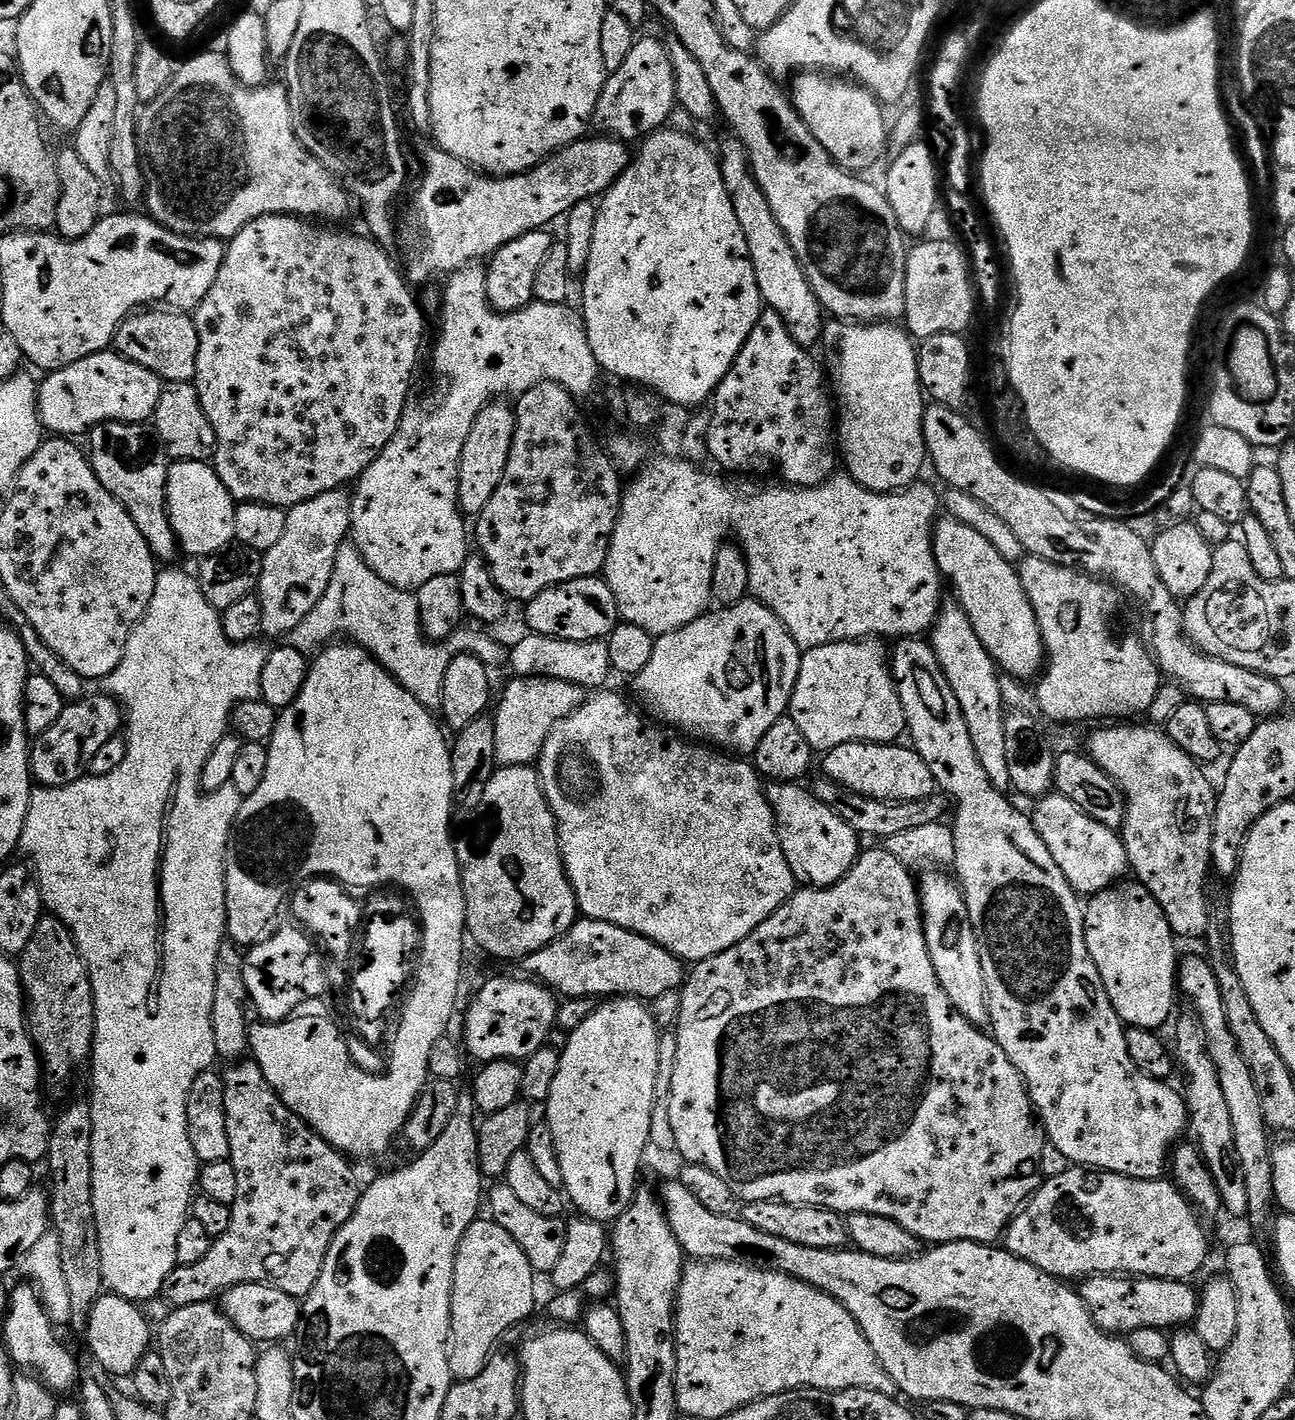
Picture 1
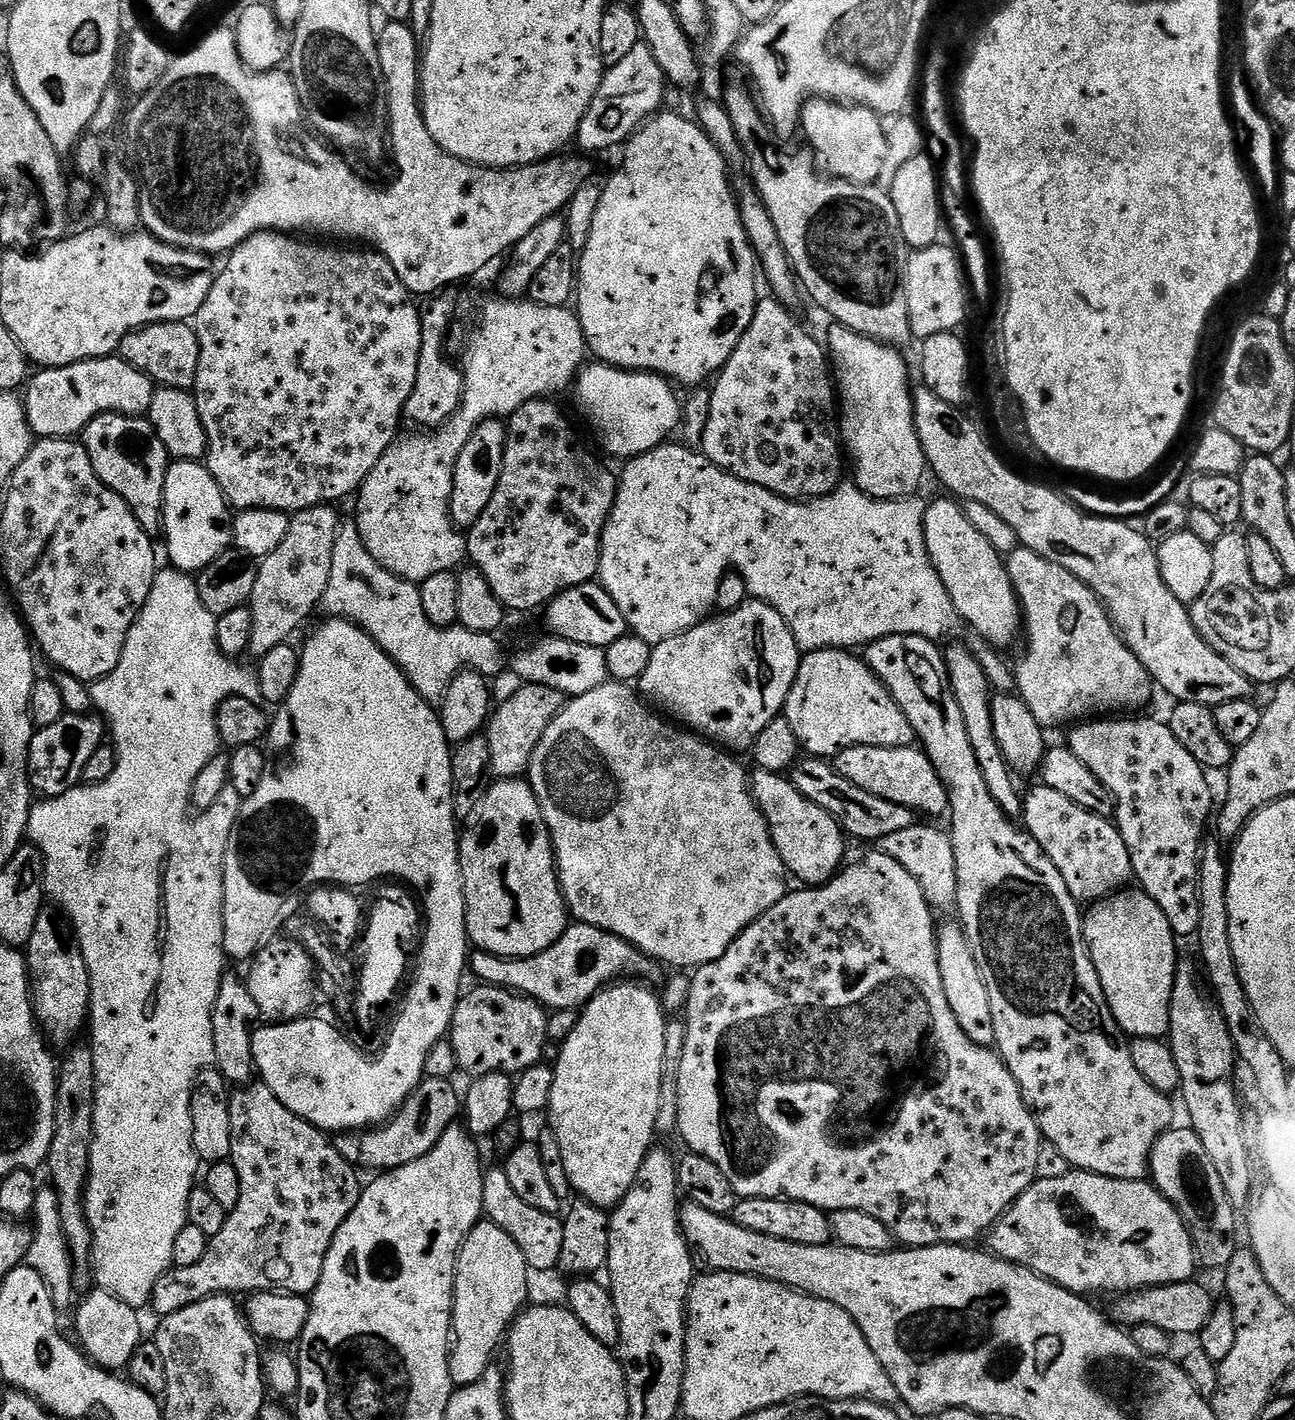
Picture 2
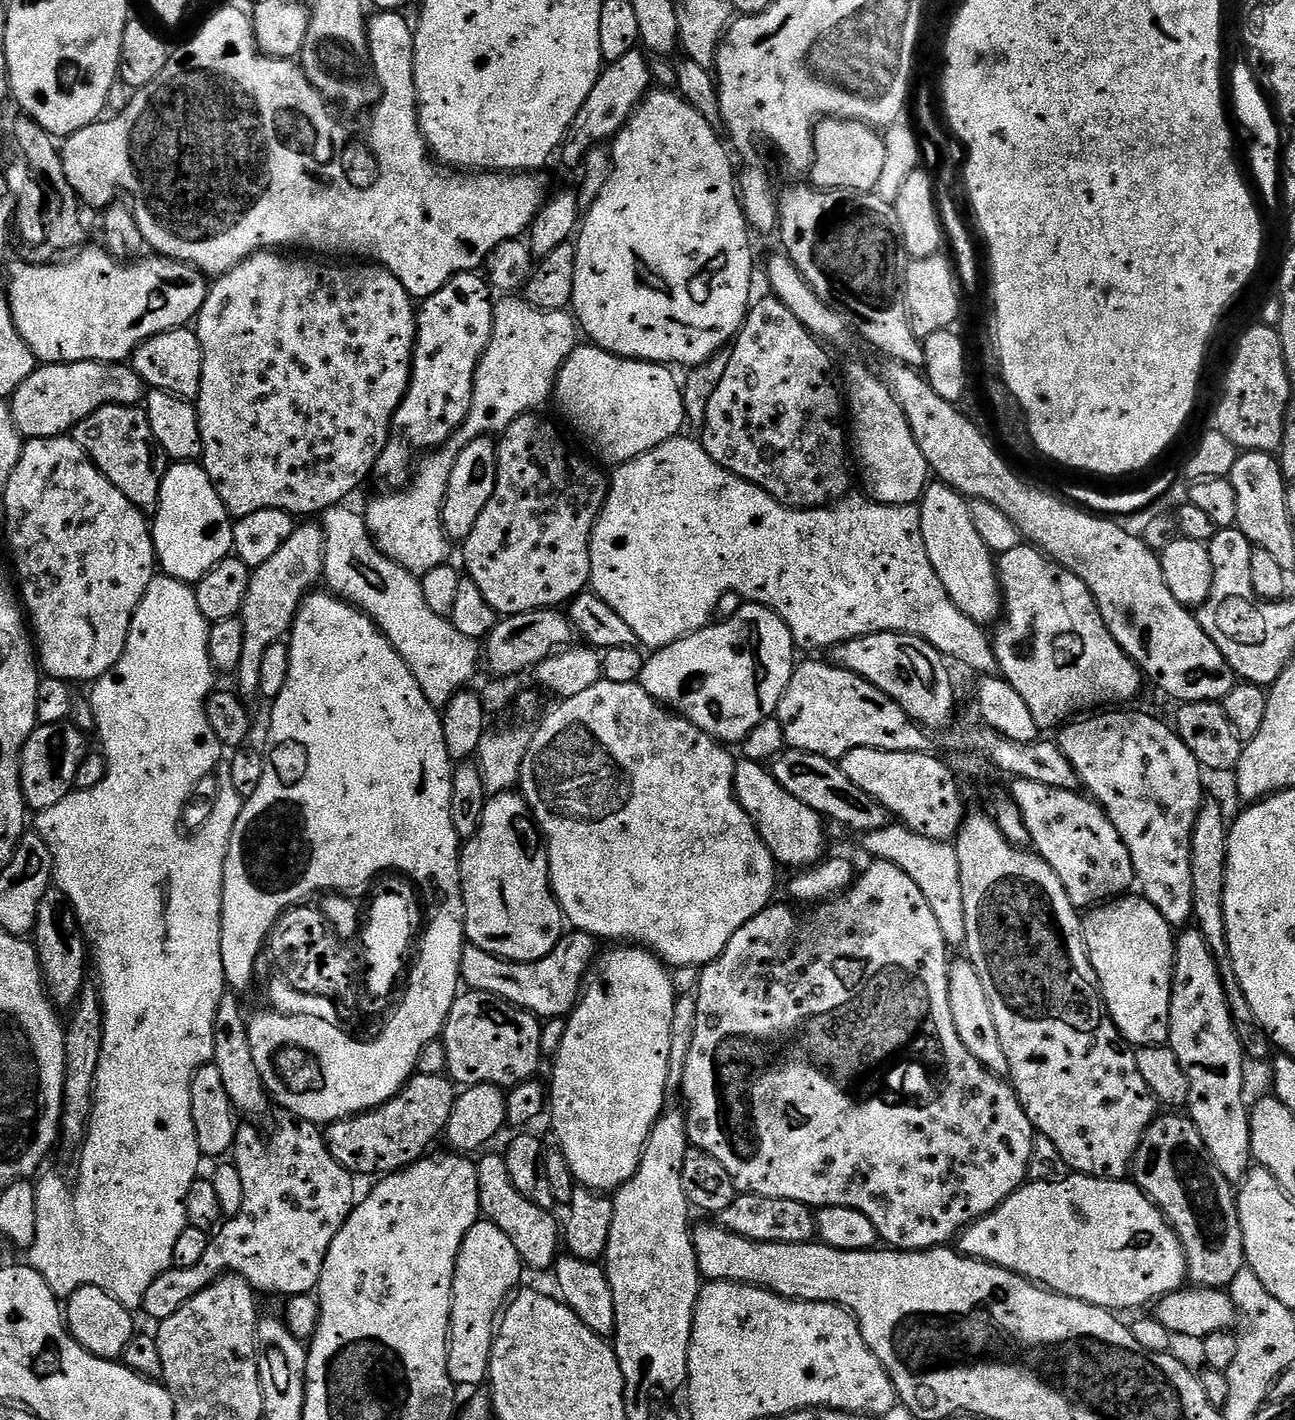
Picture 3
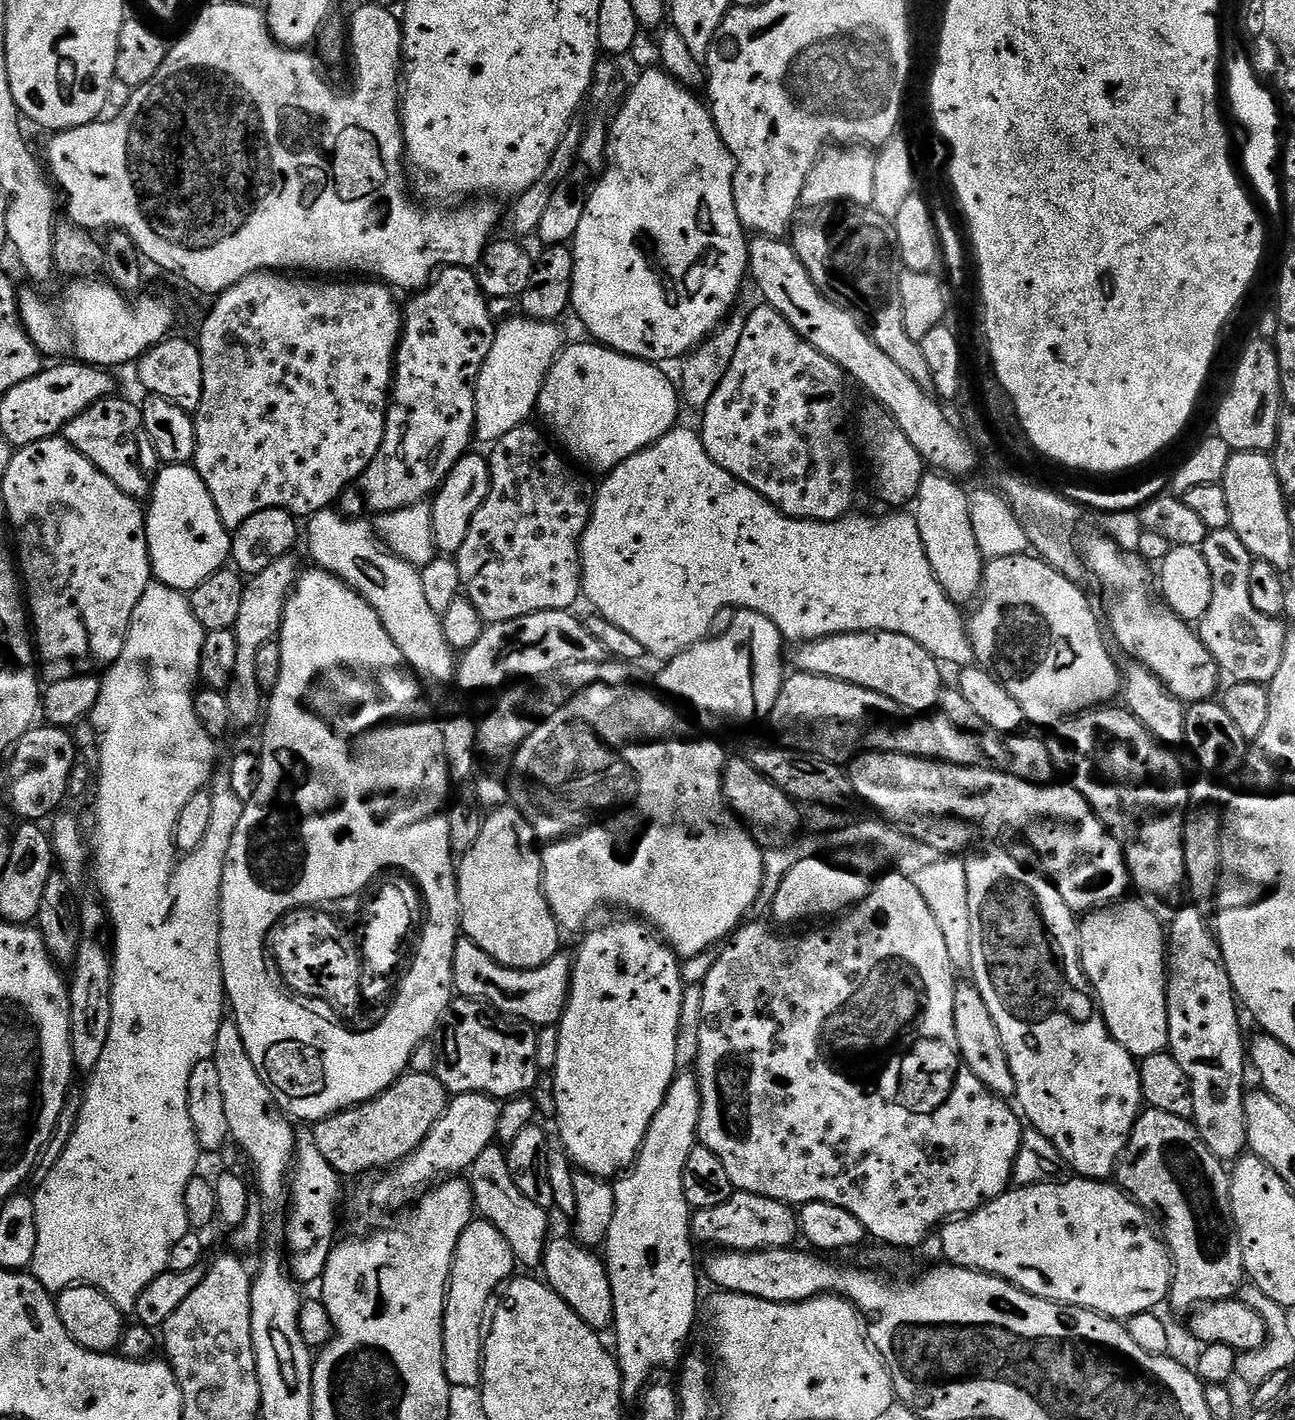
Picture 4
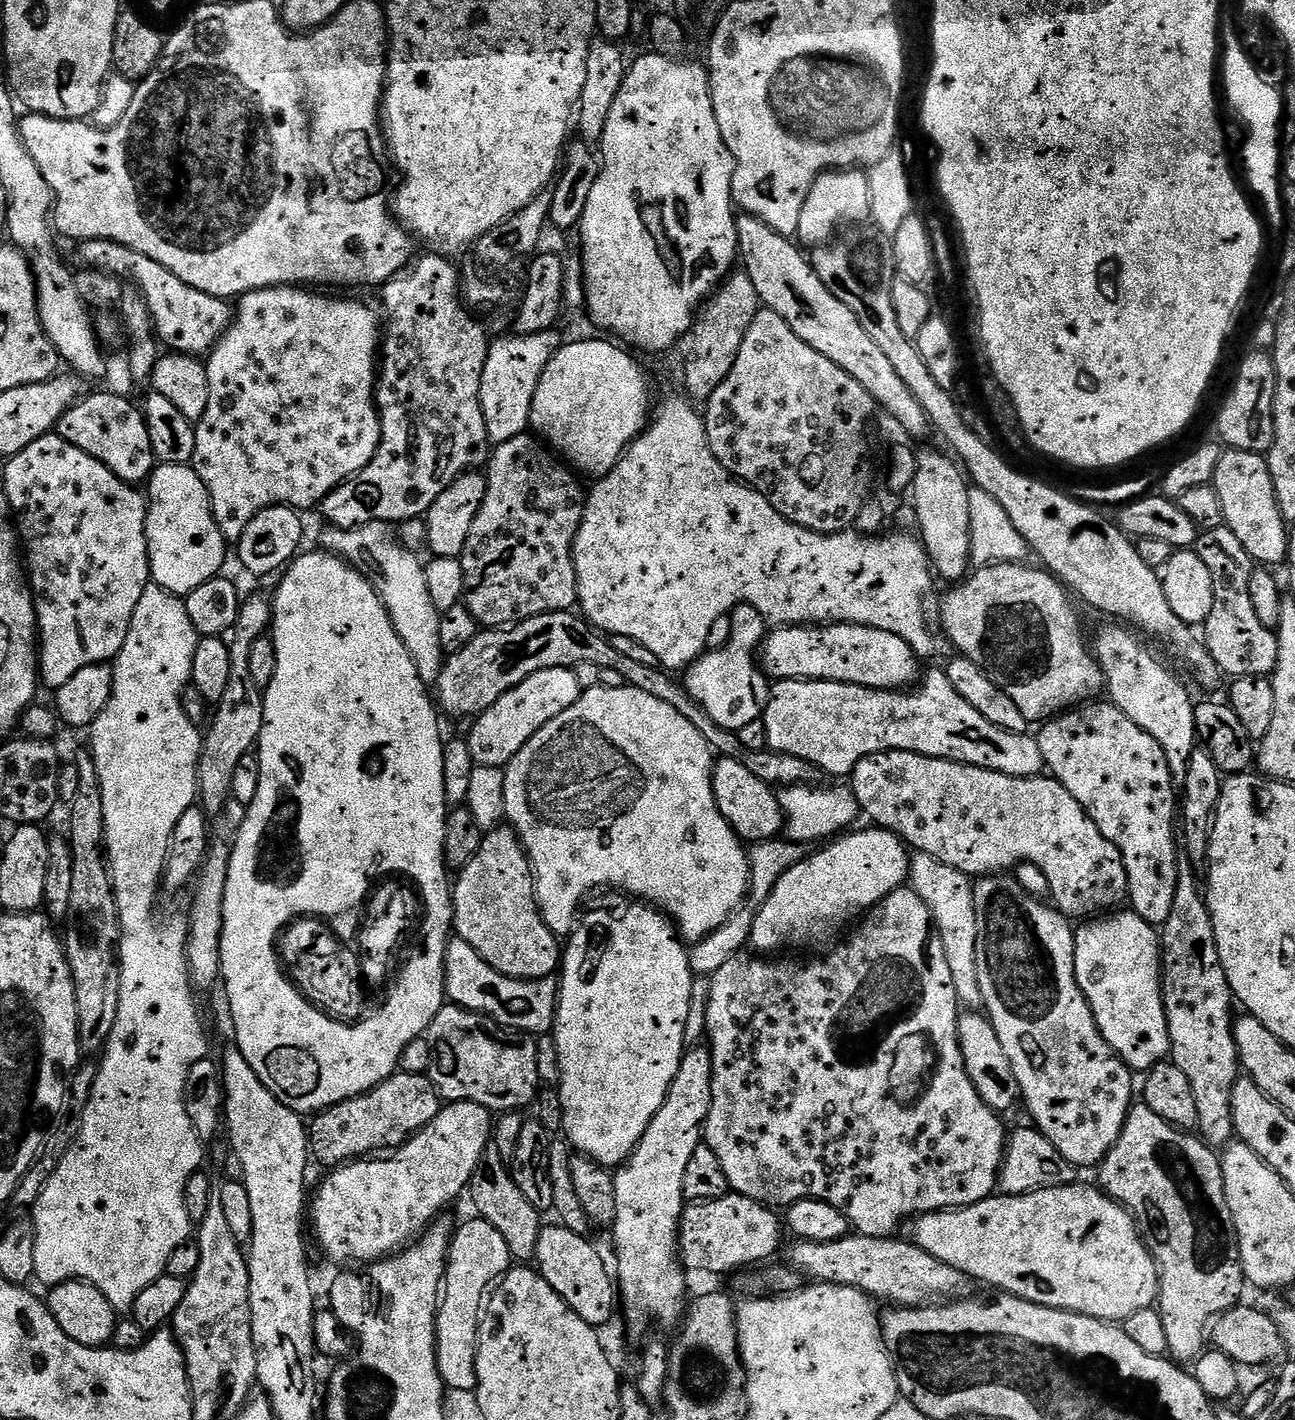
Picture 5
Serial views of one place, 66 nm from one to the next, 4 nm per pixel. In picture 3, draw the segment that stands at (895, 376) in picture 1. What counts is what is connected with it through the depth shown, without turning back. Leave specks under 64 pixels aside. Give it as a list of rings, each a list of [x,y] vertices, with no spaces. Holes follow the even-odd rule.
[[[864,364],[850,365],[848,373],[843,373],[842,384],[850,413],[850,448],[864,475],[863,491],[877,504],[916,504],[930,483],[930,469],[918,442],[914,442],[898,398],[888,389],[888,383]]]

